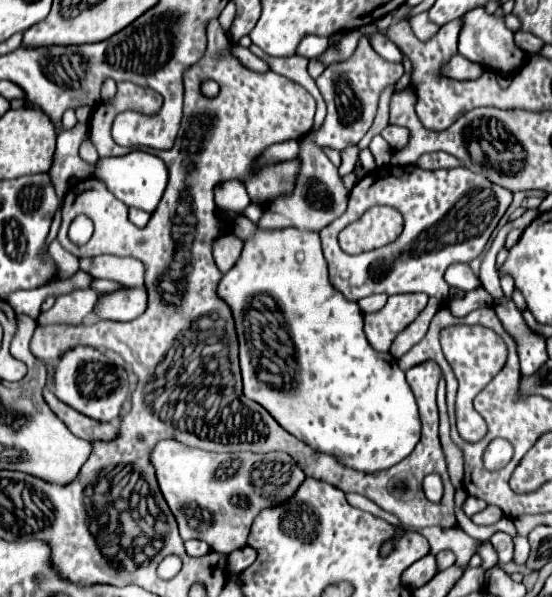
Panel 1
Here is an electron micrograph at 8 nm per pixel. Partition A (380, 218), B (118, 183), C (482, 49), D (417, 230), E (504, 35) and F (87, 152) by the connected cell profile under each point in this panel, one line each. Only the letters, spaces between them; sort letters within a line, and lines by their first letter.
A
B
C E
D
F

